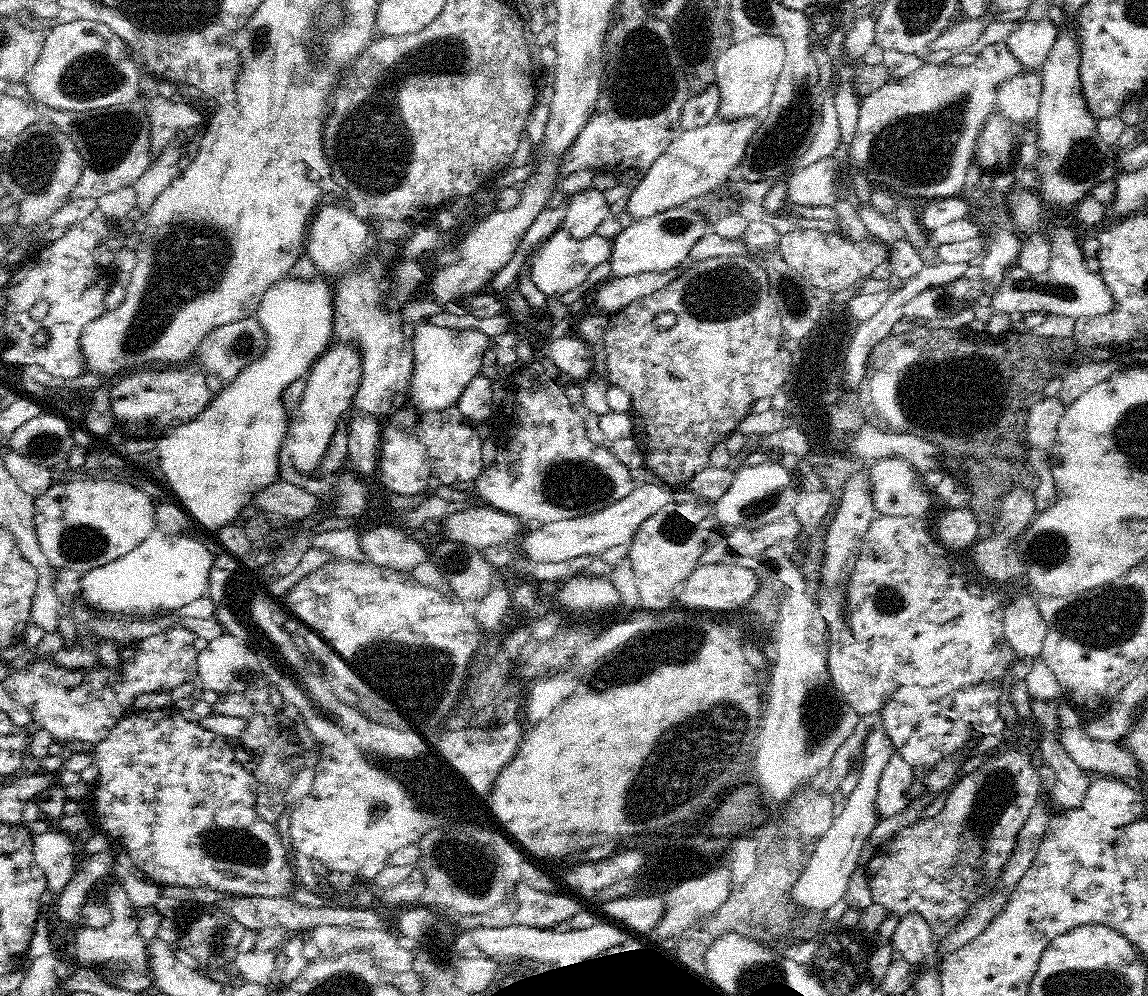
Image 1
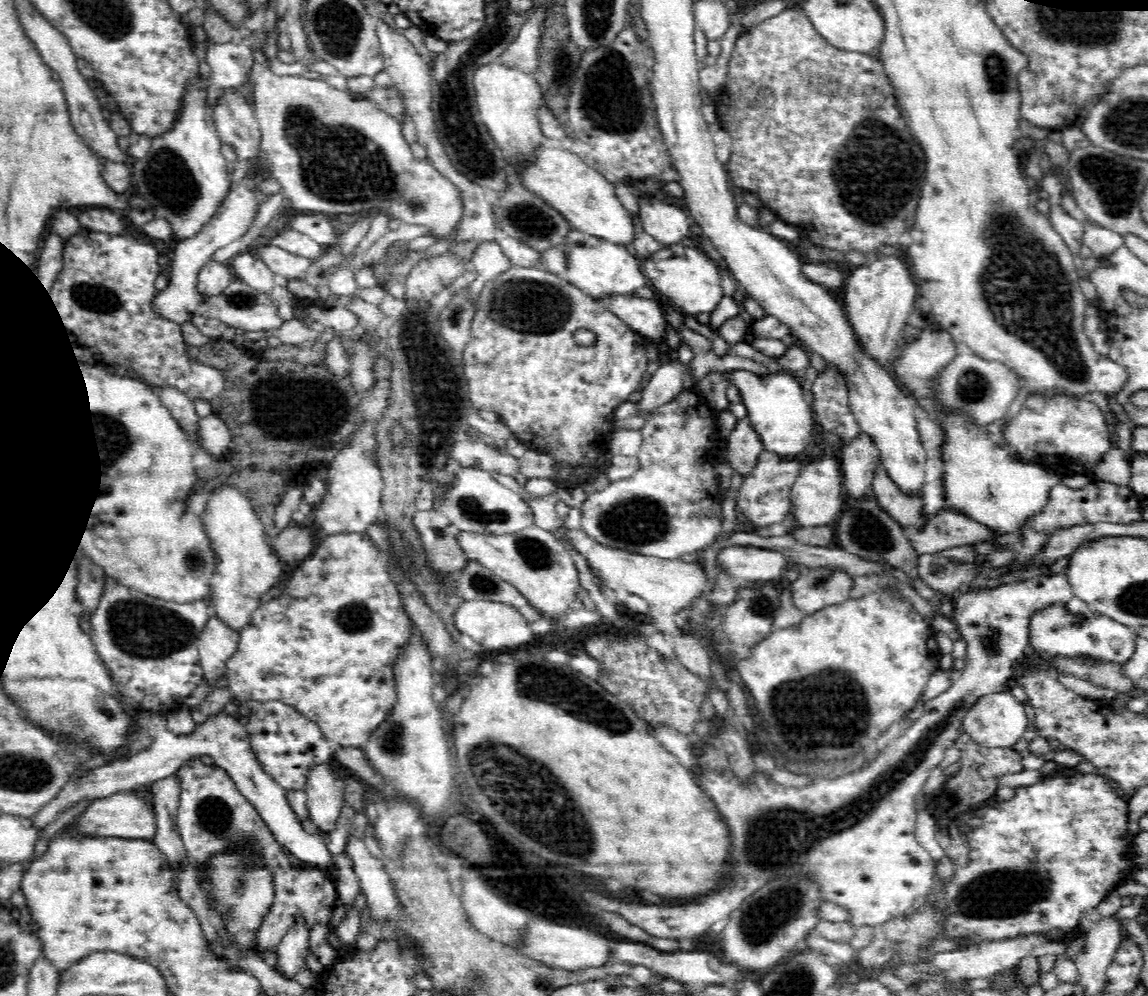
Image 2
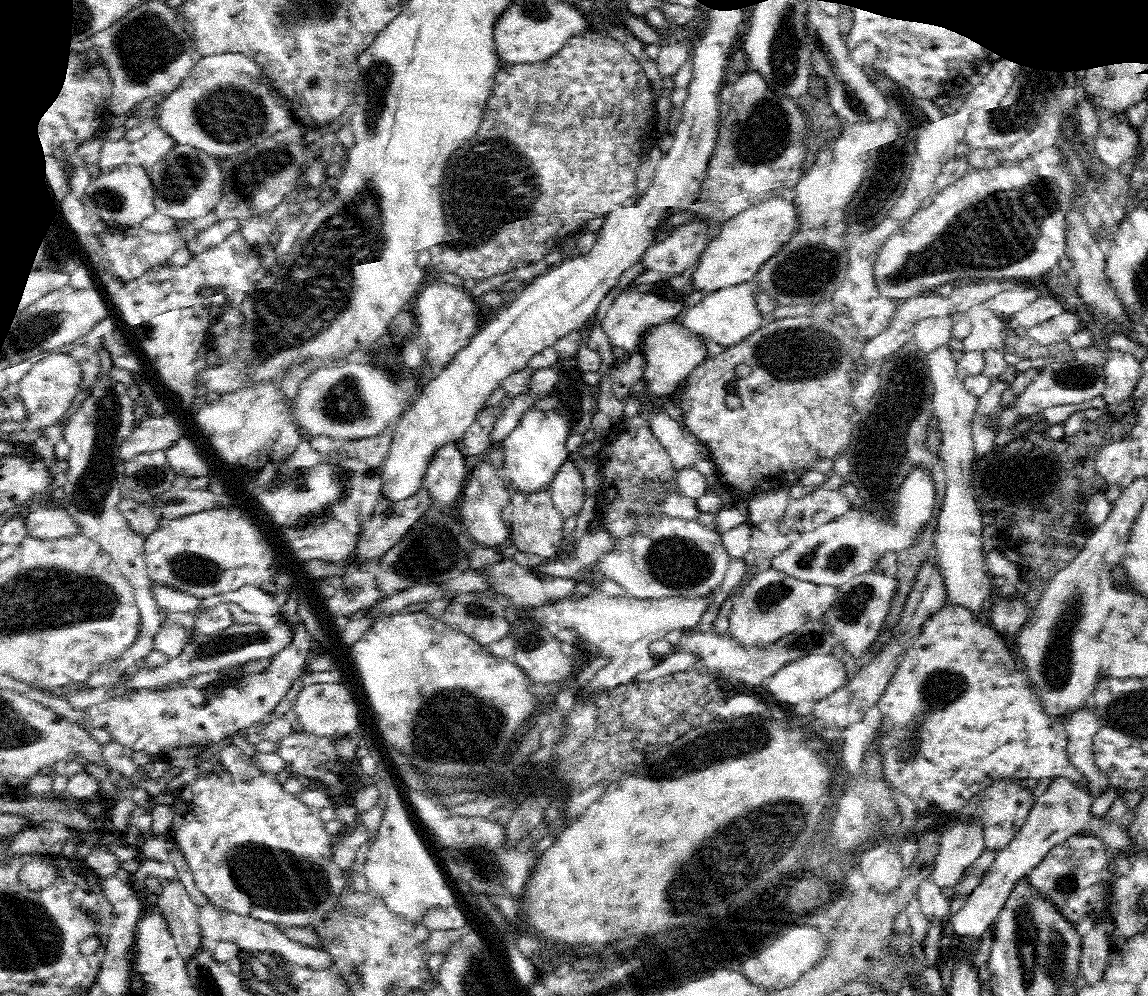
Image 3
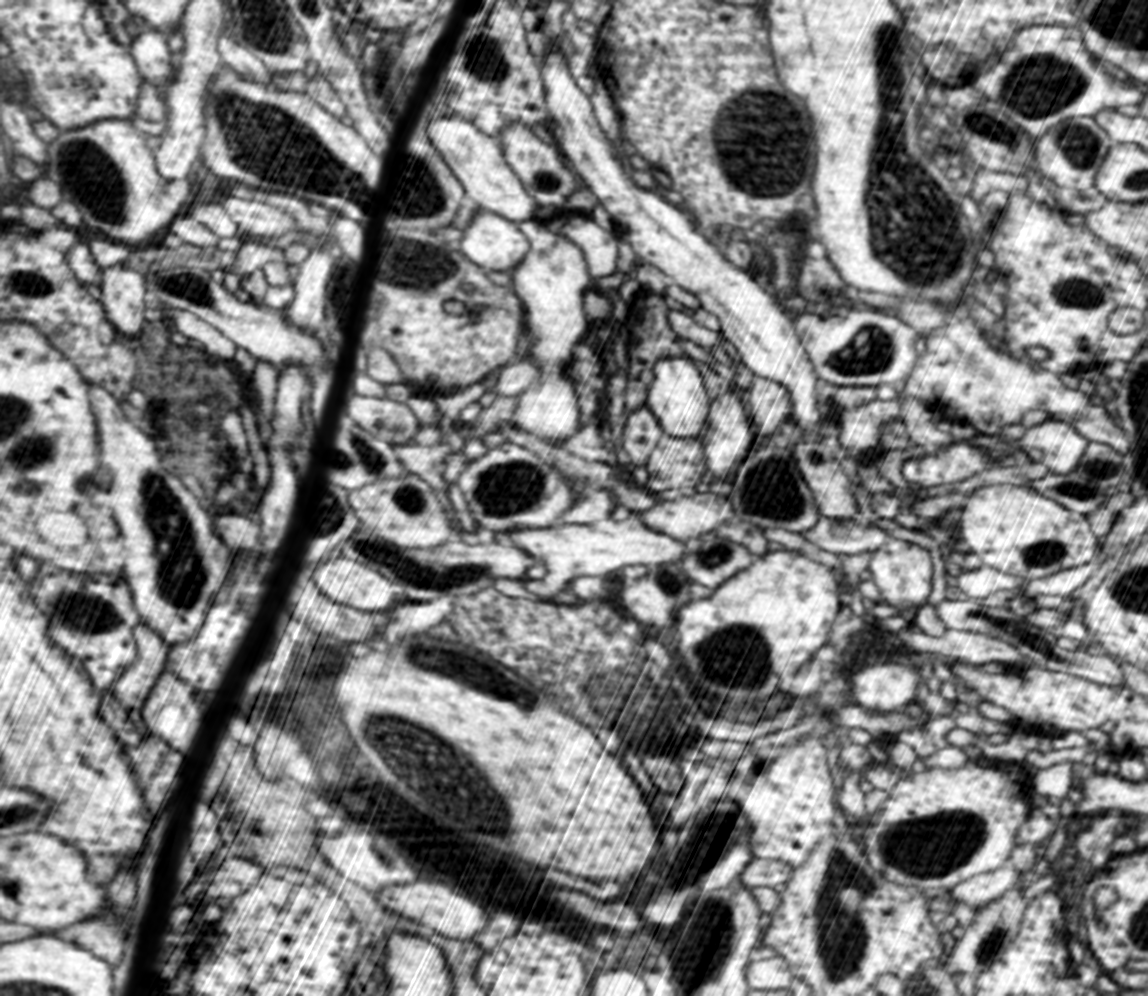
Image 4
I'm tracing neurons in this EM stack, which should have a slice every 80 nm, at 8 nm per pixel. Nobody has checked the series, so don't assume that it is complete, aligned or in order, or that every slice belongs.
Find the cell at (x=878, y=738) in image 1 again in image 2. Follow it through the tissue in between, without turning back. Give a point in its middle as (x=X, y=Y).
(x=383, y=904)

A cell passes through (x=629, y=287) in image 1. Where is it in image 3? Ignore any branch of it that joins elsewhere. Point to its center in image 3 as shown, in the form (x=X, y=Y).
(x=669, y=356)

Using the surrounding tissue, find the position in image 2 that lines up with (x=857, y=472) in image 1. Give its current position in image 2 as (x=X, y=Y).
(x=390, y=486)

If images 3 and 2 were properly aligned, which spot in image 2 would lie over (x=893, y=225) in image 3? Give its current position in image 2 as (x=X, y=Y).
(x=446, y=168)

